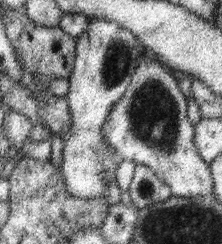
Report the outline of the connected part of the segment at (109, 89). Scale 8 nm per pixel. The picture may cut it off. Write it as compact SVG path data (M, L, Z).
M92 18L86 33L77 38L77 59L74 70L70 74L70 92L66 97L70 103L70 113L72 113L72 130L68 136L64 137L64 160L59 170L63 174L64 185L67 186L68 192L79 199L105 198L111 206L122 200L123 192L114 174L118 171L120 157L106 140L104 125L107 124L116 103L130 88L131 79L139 67L139 62L147 54L142 54L138 42L140 42L139 38L134 31L124 28L119 22L98 18Z

